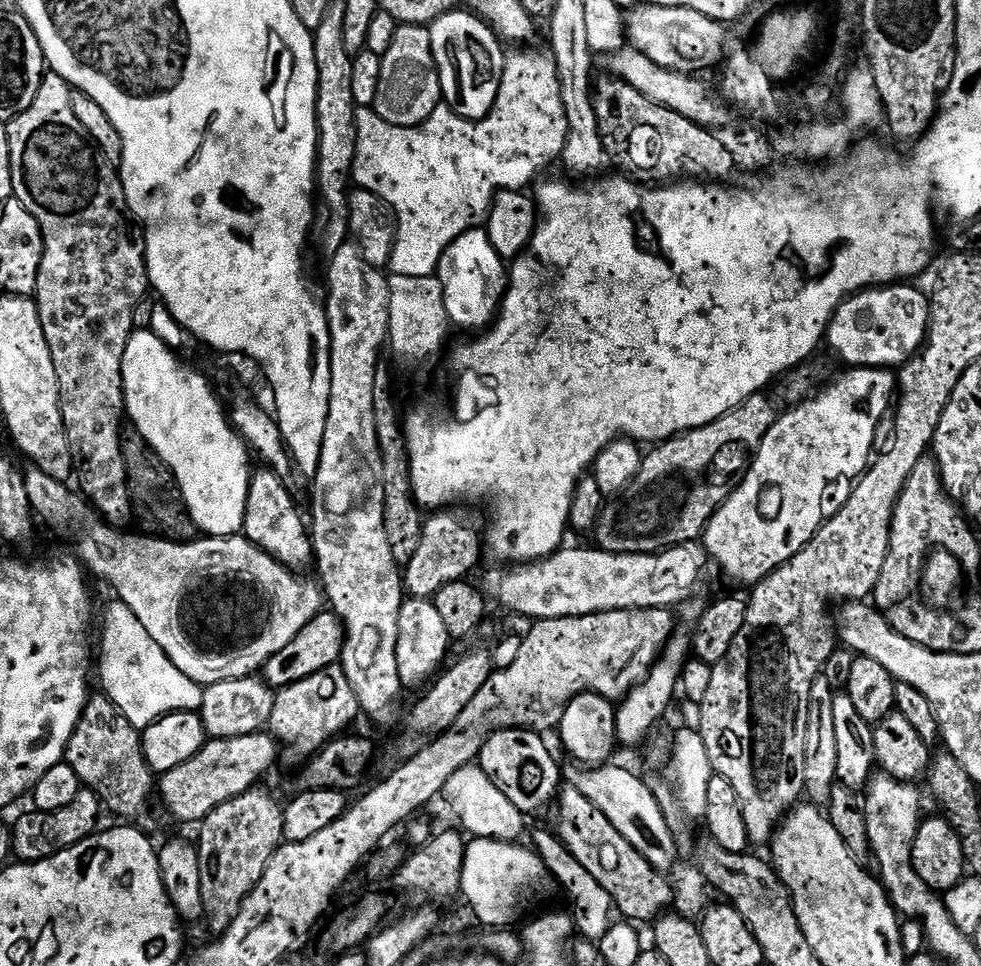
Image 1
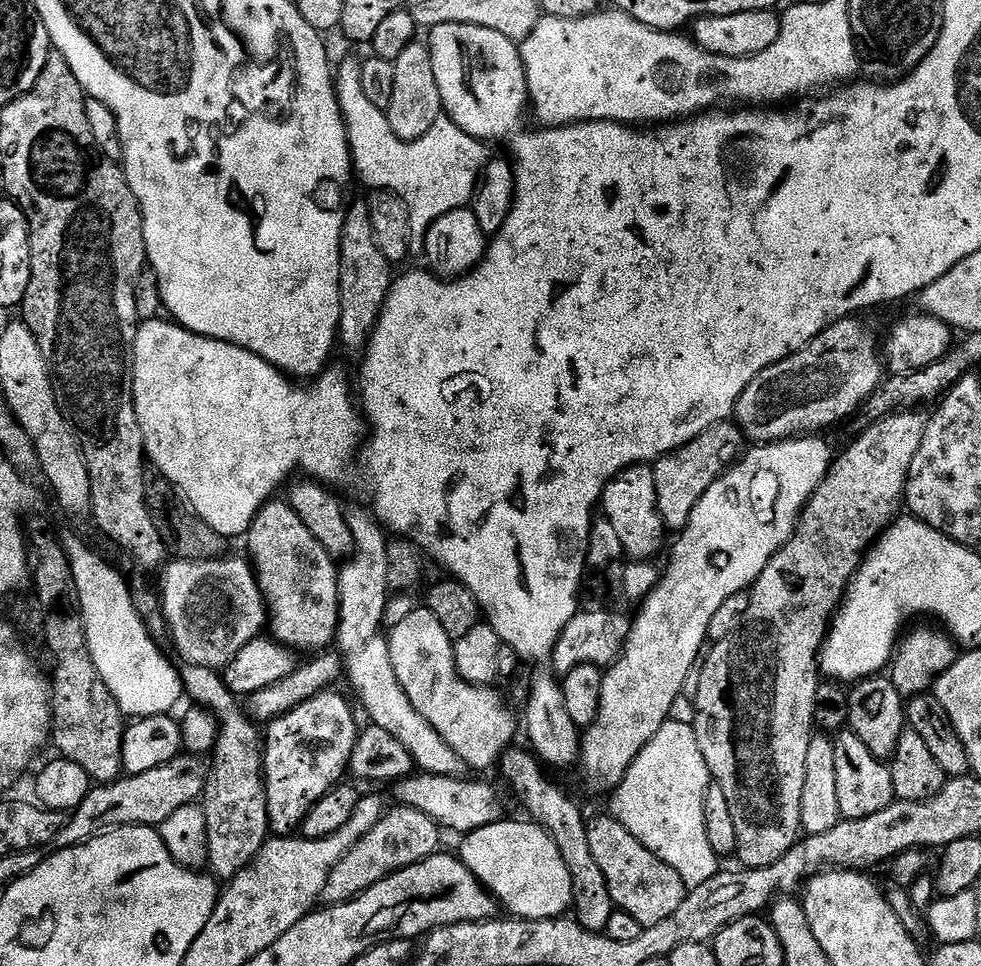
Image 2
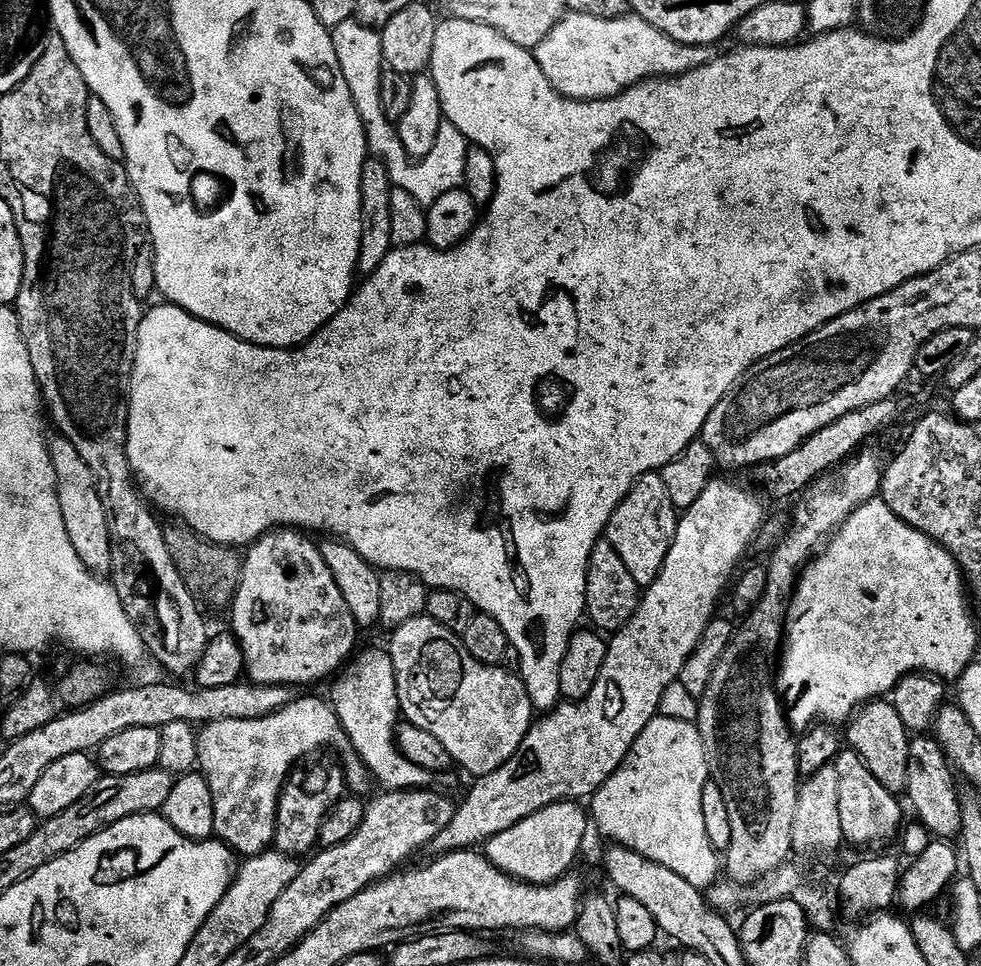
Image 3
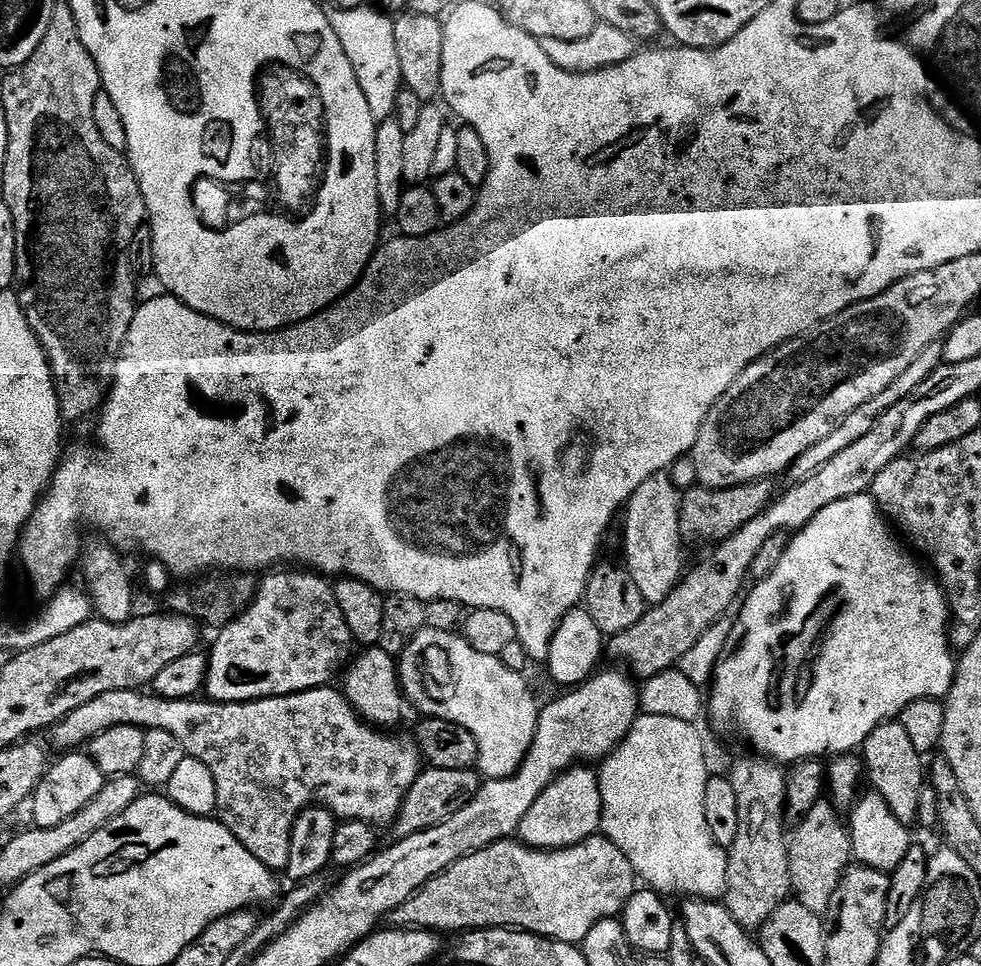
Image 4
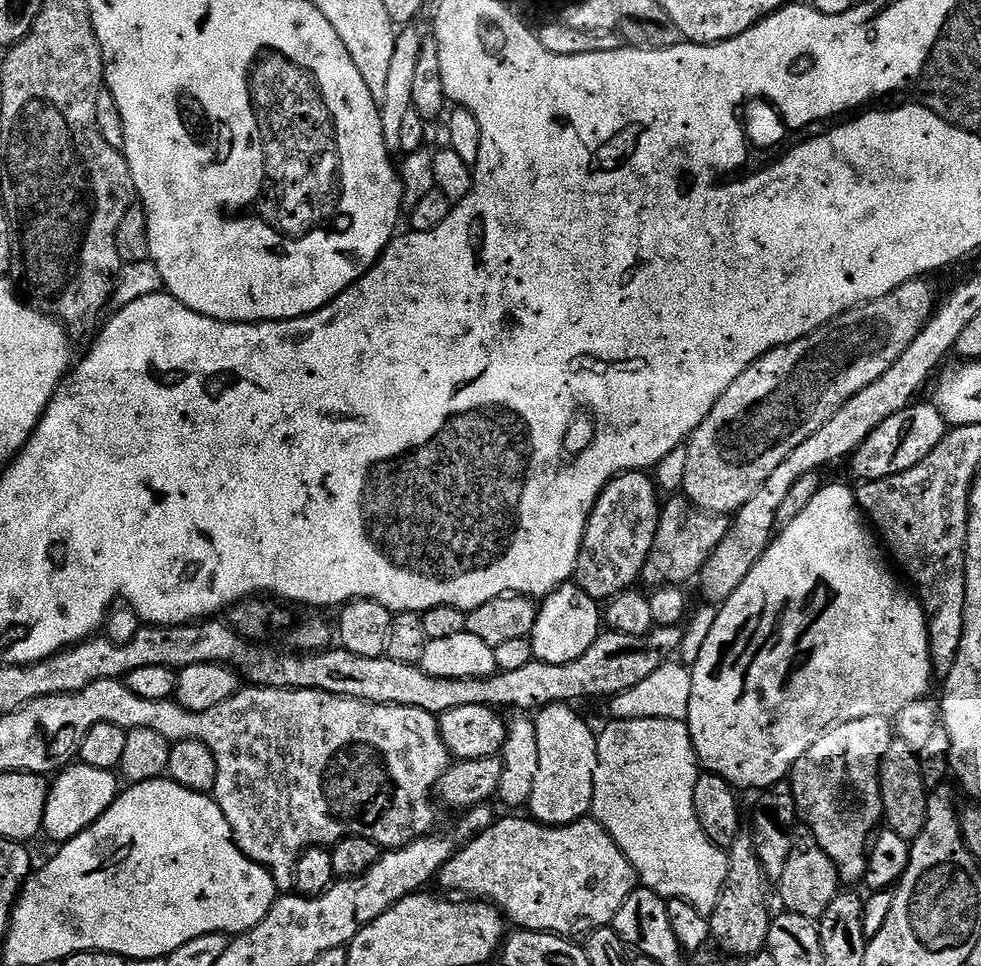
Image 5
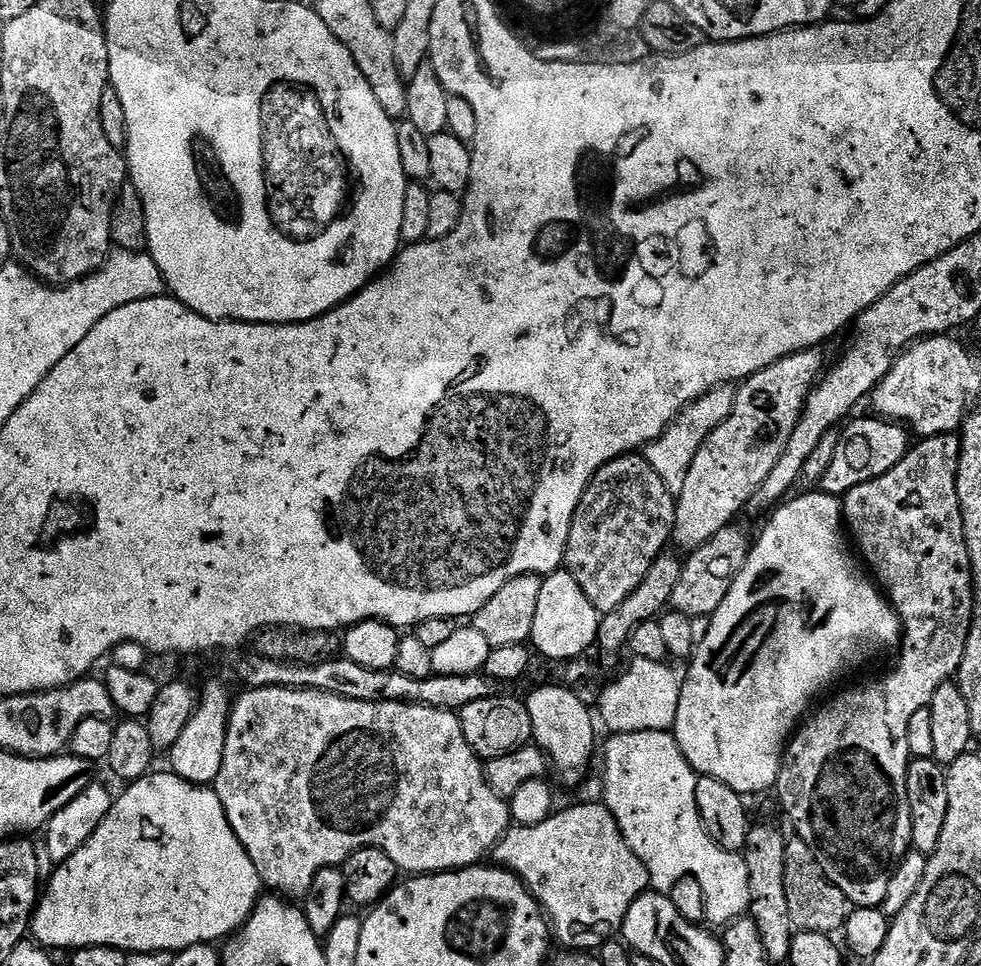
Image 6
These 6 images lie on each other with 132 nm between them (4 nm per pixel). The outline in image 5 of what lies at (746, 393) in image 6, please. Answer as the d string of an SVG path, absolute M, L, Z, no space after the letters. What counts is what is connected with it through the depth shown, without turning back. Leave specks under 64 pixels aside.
M921 278L906 282L898 290L886 294L886 298L878 298L869 304L860 304L829 324L823 324L817 332L795 340L793 344L786 344L782 348L775 348L758 362L754 362L718 398L714 410L696 427L695 432L688 437L686 447L686 478L682 489L683 495L695 508L703 512L715 512L718 516L735 514L770 478L772 473L786 457L792 453L810 434L816 433L821 426L826 426L838 410L854 394L866 390L870 382L878 382L902 354L918 338L918 334L934 314L938 299L932 293L927 279Z

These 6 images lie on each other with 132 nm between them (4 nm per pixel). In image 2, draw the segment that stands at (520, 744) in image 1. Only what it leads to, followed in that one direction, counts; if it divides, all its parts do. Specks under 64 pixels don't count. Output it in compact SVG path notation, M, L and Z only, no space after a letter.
M519 746L509 748L500 757L498 768L504 771L509 786L520 795L525 810L529 812L527 815L554 838L562 854L562 862L566 862L566 870L570 870L574 918L586 930L604 932L610 922L614 905L610 890L606 886L606 878L603 877L598 862L594 862L594 854L590 854L589 821L584 820L583 810L548 777L549 769L545 767L540 757L527 747L524 748Z

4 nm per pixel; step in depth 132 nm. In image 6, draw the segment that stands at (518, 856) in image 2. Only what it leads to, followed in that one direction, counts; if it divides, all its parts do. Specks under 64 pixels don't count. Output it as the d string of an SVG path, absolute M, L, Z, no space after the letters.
M563 683L544 684L526 696L532 723L532 738L535 747L541 748L548 757L551 767L560 771L560 780L564 784L580 784L588 772L588 763L592 760L592 751L597 751L597 721L593 709L584 705L584 700L576 692L571 692Z

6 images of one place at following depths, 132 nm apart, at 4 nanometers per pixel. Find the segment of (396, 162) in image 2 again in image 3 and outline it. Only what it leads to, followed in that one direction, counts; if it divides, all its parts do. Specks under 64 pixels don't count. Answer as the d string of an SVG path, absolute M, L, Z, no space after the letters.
M353 18L342 22L342 26L331 29L331 33L334 46L338 50L342 74L346 74L346 86L350 86L354 106L358 106L358 114L364 123L368 151L375 159L384 163L393 185L406 190L406 194L418 198L418 202L425 206L438 202L438 198L442 198L442 194L450 194L450 190L464 188L466 154L470 141L461 134L458 126L445 122L438 130L438 142L434 150L430 150L430 154L420 160L413 160L402 146L397 125L391 124L386 118L380 93L374 90L374 82L379 81L385 67L380 32Z

